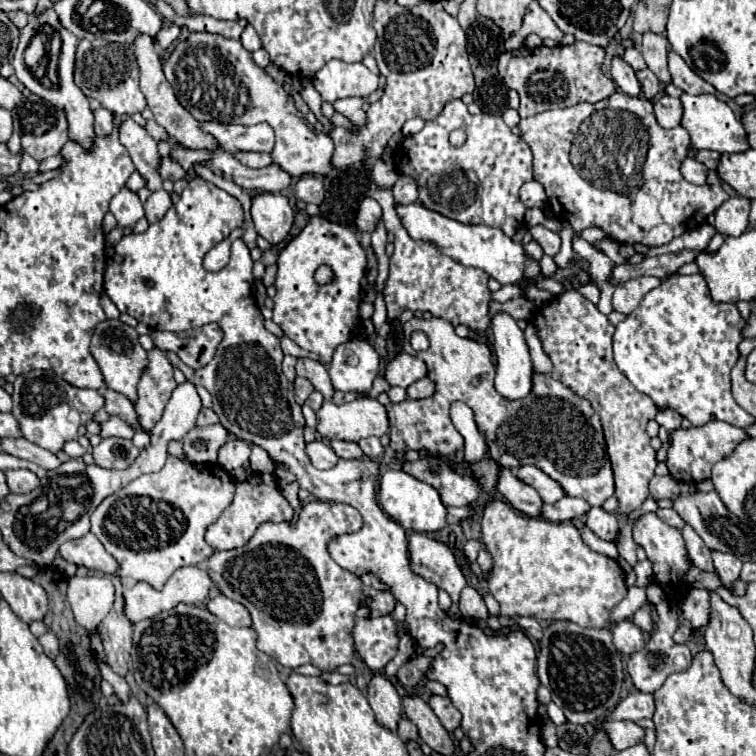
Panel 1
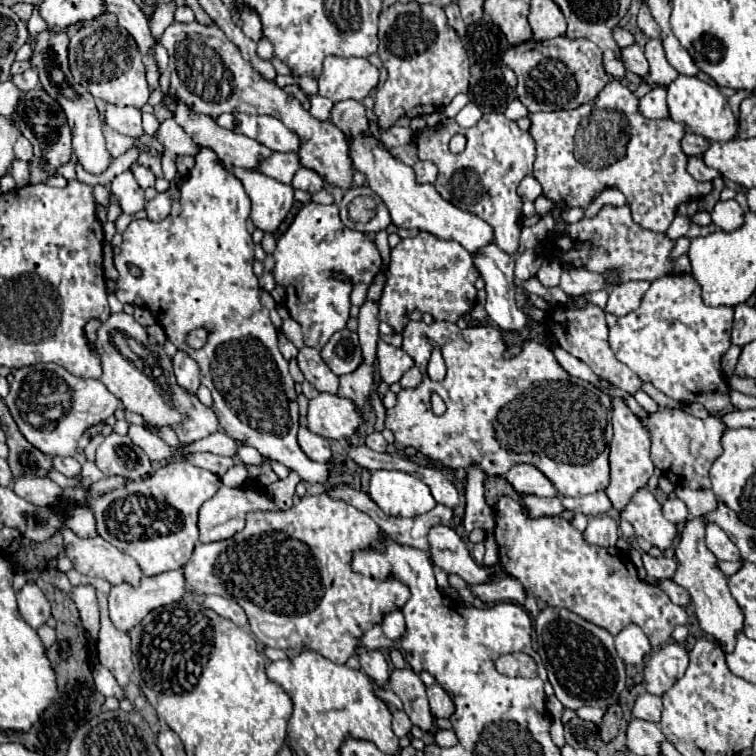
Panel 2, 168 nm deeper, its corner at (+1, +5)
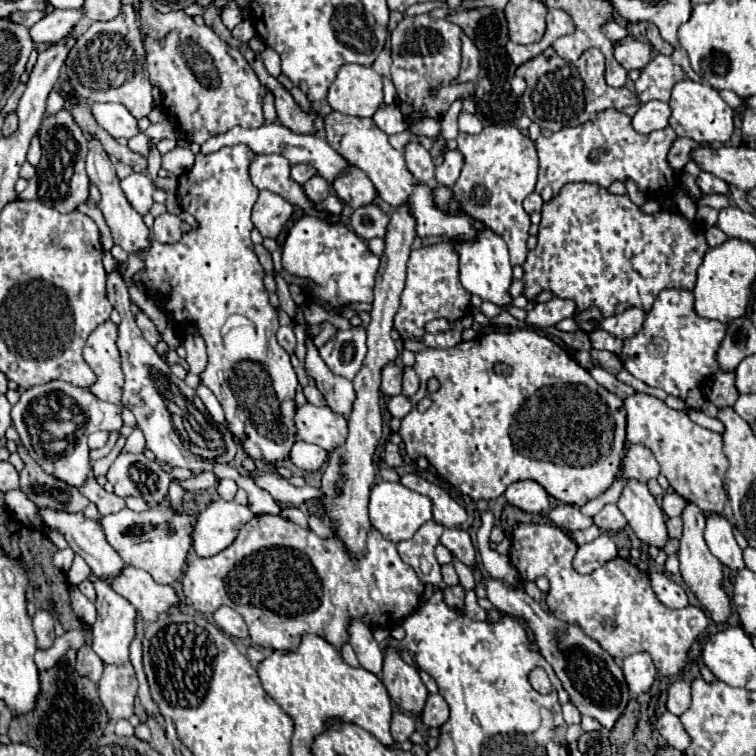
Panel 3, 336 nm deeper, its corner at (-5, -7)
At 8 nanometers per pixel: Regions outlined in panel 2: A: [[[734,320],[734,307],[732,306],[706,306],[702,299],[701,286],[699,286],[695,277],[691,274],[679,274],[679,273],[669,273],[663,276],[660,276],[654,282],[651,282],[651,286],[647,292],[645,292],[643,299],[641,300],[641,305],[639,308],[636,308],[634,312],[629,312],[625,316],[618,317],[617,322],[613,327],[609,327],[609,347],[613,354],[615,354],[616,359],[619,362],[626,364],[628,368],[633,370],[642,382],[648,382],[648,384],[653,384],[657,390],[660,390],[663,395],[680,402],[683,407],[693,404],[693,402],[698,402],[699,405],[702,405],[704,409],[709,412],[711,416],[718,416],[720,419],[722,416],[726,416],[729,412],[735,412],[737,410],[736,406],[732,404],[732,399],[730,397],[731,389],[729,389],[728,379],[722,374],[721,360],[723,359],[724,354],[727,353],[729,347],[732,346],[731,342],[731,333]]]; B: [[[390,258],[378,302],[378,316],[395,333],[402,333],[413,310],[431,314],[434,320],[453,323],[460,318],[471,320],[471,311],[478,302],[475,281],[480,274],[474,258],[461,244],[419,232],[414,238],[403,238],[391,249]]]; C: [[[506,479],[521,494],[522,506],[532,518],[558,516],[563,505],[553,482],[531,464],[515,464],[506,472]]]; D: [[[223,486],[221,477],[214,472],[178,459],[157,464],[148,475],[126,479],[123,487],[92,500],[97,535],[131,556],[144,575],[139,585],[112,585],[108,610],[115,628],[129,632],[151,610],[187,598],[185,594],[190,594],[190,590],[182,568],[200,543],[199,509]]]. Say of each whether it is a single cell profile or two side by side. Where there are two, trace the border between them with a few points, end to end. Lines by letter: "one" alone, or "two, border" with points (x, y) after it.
A: one
B: one
C: two, border (522, 495), (524, 493), (540, 496), (557, 495)
D: two, border (181, 569), (170, 569), (156, 575), (144, 576)

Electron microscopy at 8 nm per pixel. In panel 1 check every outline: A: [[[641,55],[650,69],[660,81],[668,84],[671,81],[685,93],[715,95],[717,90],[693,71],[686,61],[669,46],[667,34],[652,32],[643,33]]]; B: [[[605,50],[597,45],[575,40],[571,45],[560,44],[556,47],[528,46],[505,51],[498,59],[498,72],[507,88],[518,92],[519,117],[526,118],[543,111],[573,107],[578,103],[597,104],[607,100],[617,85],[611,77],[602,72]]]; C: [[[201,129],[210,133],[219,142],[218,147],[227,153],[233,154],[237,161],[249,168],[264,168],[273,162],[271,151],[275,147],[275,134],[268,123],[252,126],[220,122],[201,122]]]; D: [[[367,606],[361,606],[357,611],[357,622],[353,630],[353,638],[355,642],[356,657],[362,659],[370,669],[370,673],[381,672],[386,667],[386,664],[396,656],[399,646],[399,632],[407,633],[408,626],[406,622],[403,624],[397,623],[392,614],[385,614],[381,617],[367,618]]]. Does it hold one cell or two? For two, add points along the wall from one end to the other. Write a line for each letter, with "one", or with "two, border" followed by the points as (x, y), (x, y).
A: two, border (670, 47), (667, 50), (666, 63), (672, 80)
B: one
C: two, border (232, 153), (240, 150), (251, 150), (264, 151), (270, 154)
D: one

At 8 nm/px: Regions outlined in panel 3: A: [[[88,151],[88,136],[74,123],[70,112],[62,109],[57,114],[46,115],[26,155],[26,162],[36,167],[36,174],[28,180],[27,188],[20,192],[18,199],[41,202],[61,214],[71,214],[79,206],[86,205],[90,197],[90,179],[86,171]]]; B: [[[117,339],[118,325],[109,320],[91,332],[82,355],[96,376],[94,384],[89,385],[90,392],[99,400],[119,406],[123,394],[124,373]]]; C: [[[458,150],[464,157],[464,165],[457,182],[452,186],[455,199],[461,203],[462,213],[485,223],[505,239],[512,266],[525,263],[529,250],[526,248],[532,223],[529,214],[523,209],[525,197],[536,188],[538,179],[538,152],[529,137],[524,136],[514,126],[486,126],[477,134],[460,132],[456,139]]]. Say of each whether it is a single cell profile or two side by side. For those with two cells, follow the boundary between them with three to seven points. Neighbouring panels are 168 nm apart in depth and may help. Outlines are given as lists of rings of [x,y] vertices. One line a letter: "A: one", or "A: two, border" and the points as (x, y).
A: two, border (37, 135), (41, 144), (41, 154), (36, 167)
B: one
C: one

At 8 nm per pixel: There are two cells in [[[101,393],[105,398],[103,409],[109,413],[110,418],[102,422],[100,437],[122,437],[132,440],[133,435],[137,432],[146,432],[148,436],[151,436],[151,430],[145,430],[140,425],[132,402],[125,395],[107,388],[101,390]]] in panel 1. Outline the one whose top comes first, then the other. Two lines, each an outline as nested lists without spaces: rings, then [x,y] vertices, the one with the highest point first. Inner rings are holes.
[[[104,388],[101,390],[103,397],[105,398],[105,406],[103,409],[109,413],[110,416],[118,416],[123,421],[127,421],[128,425],[131,425],[132,429],[137,432],[146,432],[148,436],[151,436],[151,430],[145,430],[139,423],[139,417],[134,409],[132,402],[117,391]]]
[[[110,416],[108,421],[102,422],[99,436],[102,438],[122,437],[124,439],[132,440],[135,433],[137,433],[137,431],[132,429],[127,421],[123,421],[118,416]]]

